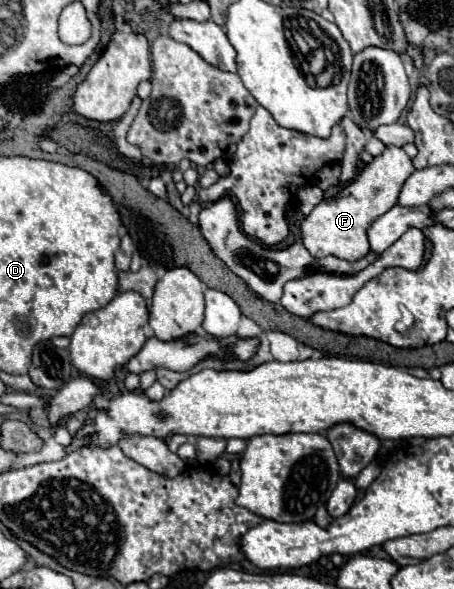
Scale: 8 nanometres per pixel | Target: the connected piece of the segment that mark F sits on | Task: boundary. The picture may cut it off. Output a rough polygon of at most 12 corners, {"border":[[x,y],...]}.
{"border":[[387,146],[301,222],[313,258],[369,254],[365,228],[415,172]]}

